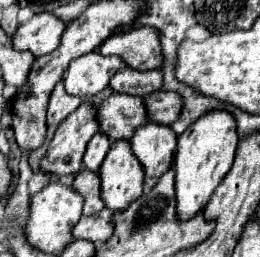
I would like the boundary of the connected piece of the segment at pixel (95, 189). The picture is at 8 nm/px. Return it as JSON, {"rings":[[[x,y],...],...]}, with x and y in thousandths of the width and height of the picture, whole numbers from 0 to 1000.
{"rings":[[[315,661],[277,716],[315,763],[323,763],[323,840],[354,840],[400,809],[400,786],[385,778],[385,685],[377,669]]]}

